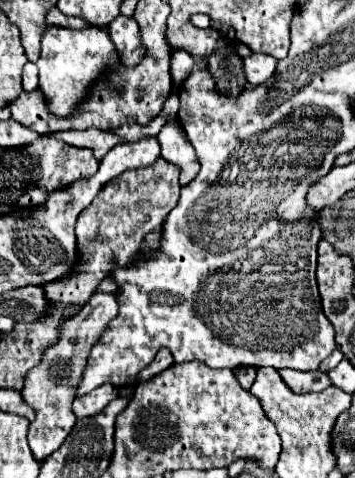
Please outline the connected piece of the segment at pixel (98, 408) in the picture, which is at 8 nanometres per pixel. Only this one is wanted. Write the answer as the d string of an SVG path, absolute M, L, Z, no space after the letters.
M105 383L97 389L93 389L89 395L85 397L77 397L73 401L73 413L77 415L77 419L83 419L83 417L93 417L97 413L101 413L105 409L105 405L109 401L115 399L115 387Z

